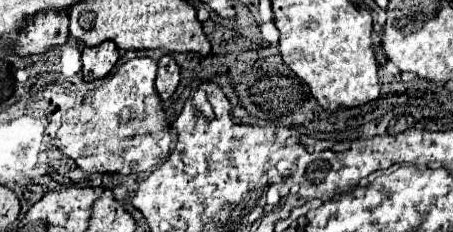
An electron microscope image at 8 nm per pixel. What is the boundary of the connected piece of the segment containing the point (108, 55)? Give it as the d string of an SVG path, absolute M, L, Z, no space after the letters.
M100 43L98 47L86 47L82 51L82 79L104 79L116 65L120 53L114 43Z

